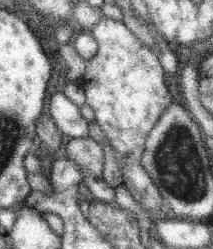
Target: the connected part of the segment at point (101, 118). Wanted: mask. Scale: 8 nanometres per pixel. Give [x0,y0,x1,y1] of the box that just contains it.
[81,17,179,219]

